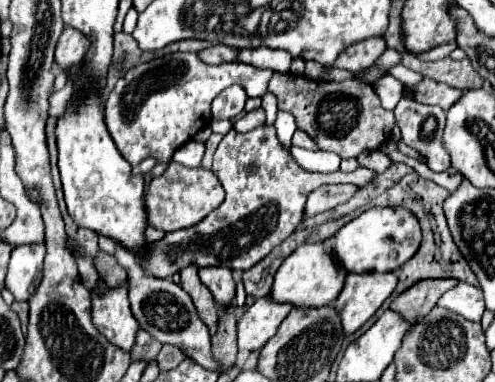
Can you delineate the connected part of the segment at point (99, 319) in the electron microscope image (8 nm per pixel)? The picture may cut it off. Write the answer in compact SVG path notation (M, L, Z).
M98 279L90 295L92 295L92 323L110 343L122 347L124 351L130 351L130 347L134 345L138 323L130 311L128 289L114 287L114 291L110 291L110 287L106 287L106 281Z

